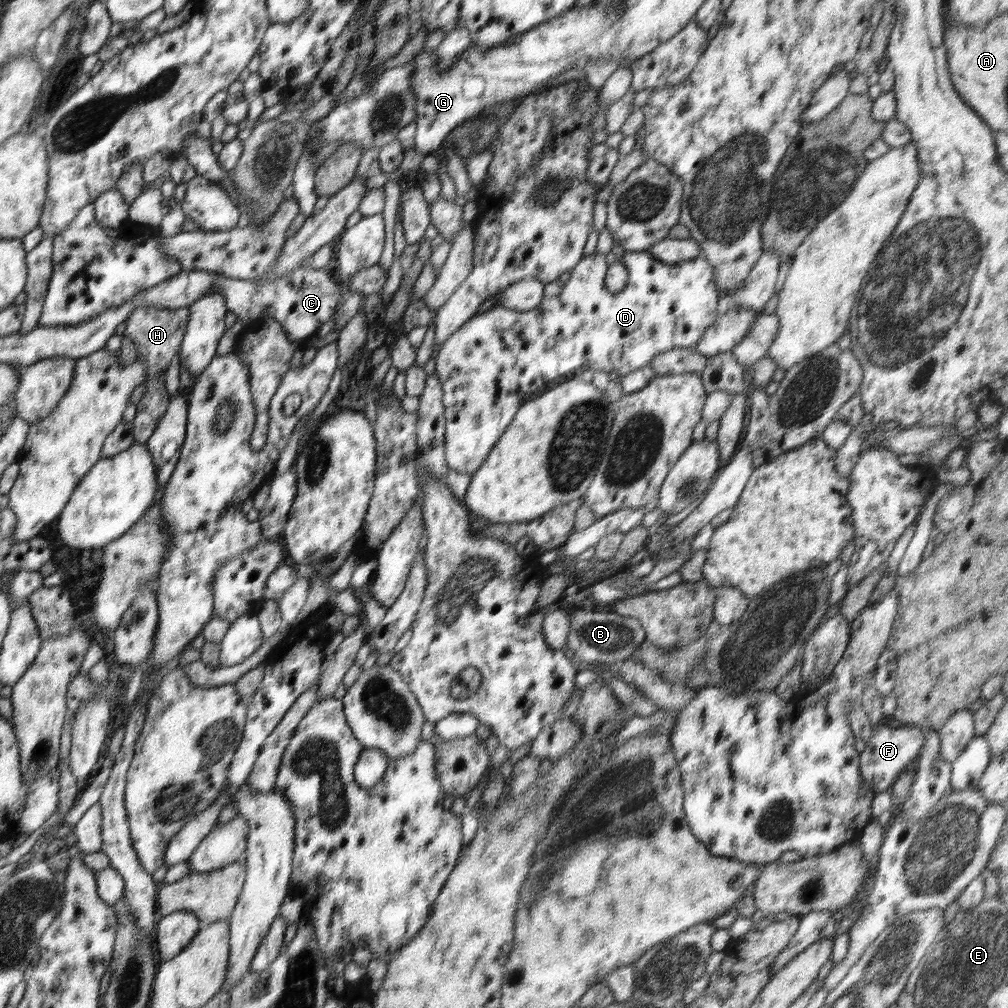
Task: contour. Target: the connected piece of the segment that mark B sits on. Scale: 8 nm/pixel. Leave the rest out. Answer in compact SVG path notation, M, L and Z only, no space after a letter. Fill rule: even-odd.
M583 606L575 608L570 614L570 632L566 646L574 656L584 662L600 662L614 664L622 662L634 655L646 640L646 632L636 618L622 616L614 612L585 611Z

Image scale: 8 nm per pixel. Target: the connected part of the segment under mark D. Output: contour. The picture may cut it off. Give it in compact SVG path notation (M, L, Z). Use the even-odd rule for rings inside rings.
M594 250L592 254L582 257L580 262L572 268L570 278L564 283L564 287L557 296L544 297L544 300L534 310L512 310L500 305L492 307L481 314L474 315L441 344L440 350L438 350L438 354L431 362L430 367L436 372L436 377L440 379L440 385L442 385L443 390L442 404L445 408L445 461L449 468L462 474L474 474L482 466L489 452L500 440L508 425L513 421L514 415L526 400L532 400L538 394L542 394L546 388L556 386L558 382L562 382L562 376L568 376L570 378L570 376L577 376L585 370L591 371L603 368L608 372L612 370L620 372L618 377L622 378L638 370L638 368L646 366L657 354L662 354L673 348L694 348L700 337L704 334L704 331L714 324L718 316L716 307L718 306L719 290L713 281L712 265L707 260L698 256L690 260L666 263L648 254L648 251L626 251L619 261L626 266L629 274L627 285L620 292L608 292L608 289L605 287L605 274L609 265L606 263L605 254Z

